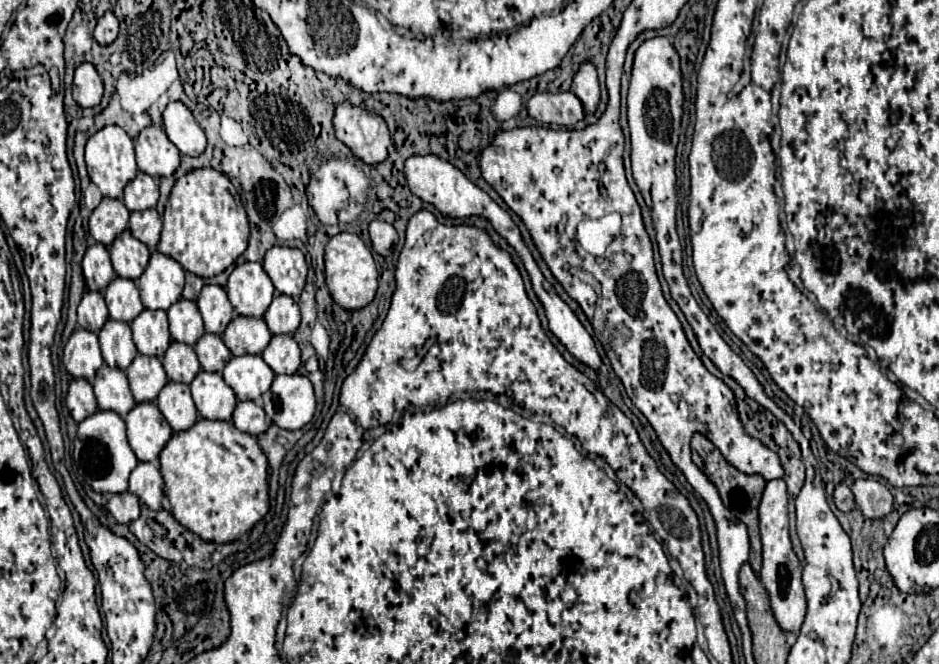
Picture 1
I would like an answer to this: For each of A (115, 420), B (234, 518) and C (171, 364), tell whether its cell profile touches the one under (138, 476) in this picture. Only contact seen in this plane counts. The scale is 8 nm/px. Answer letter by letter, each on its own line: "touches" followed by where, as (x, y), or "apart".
A: touches (129, 474)
B: touches (162, 479)
C: apart

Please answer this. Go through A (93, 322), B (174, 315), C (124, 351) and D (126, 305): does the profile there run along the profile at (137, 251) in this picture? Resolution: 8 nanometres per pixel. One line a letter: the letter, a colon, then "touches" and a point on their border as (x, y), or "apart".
A: apart
B: apart
C: apart
D: touches (127, 277)

